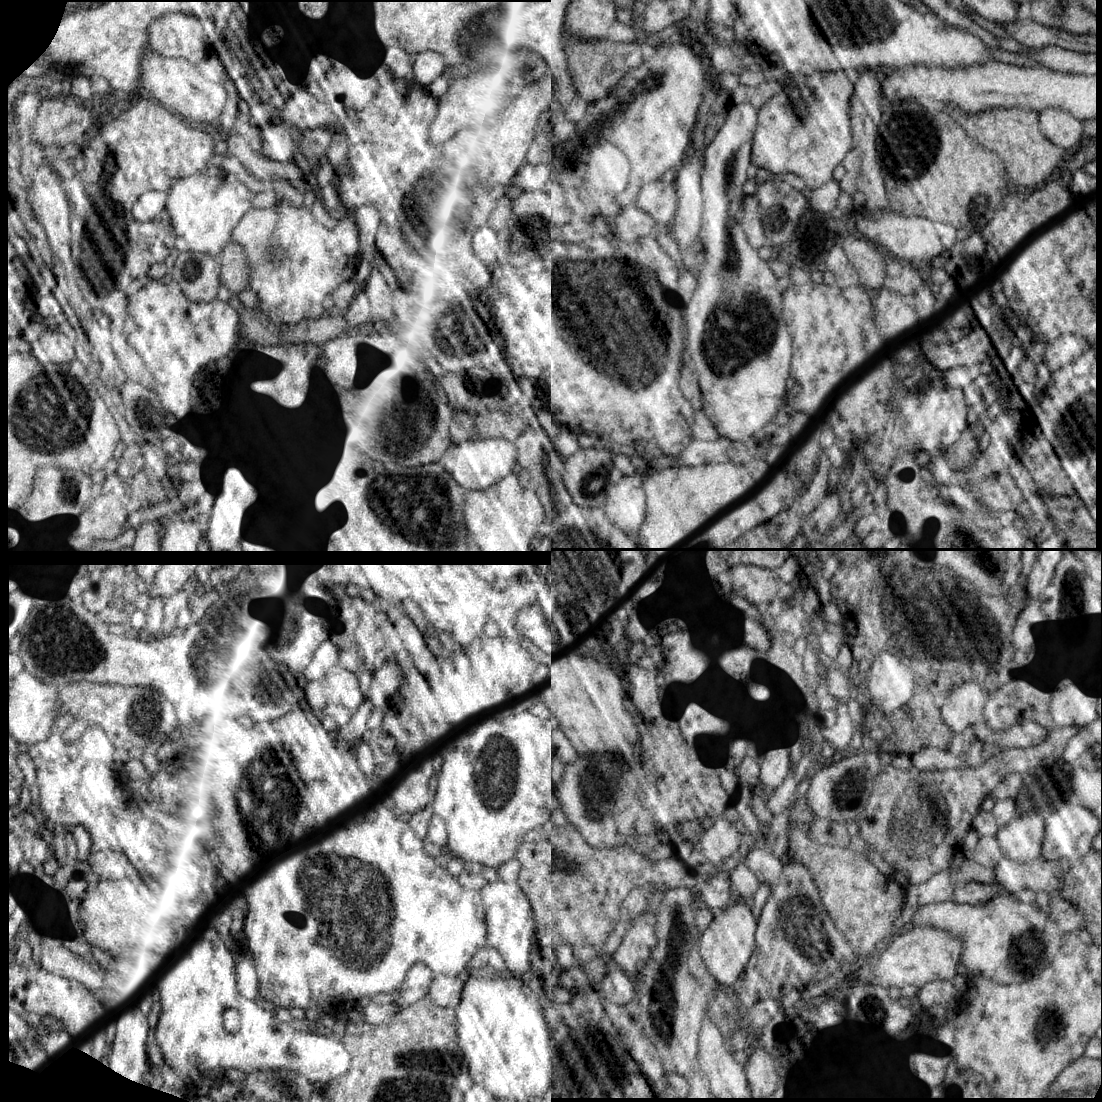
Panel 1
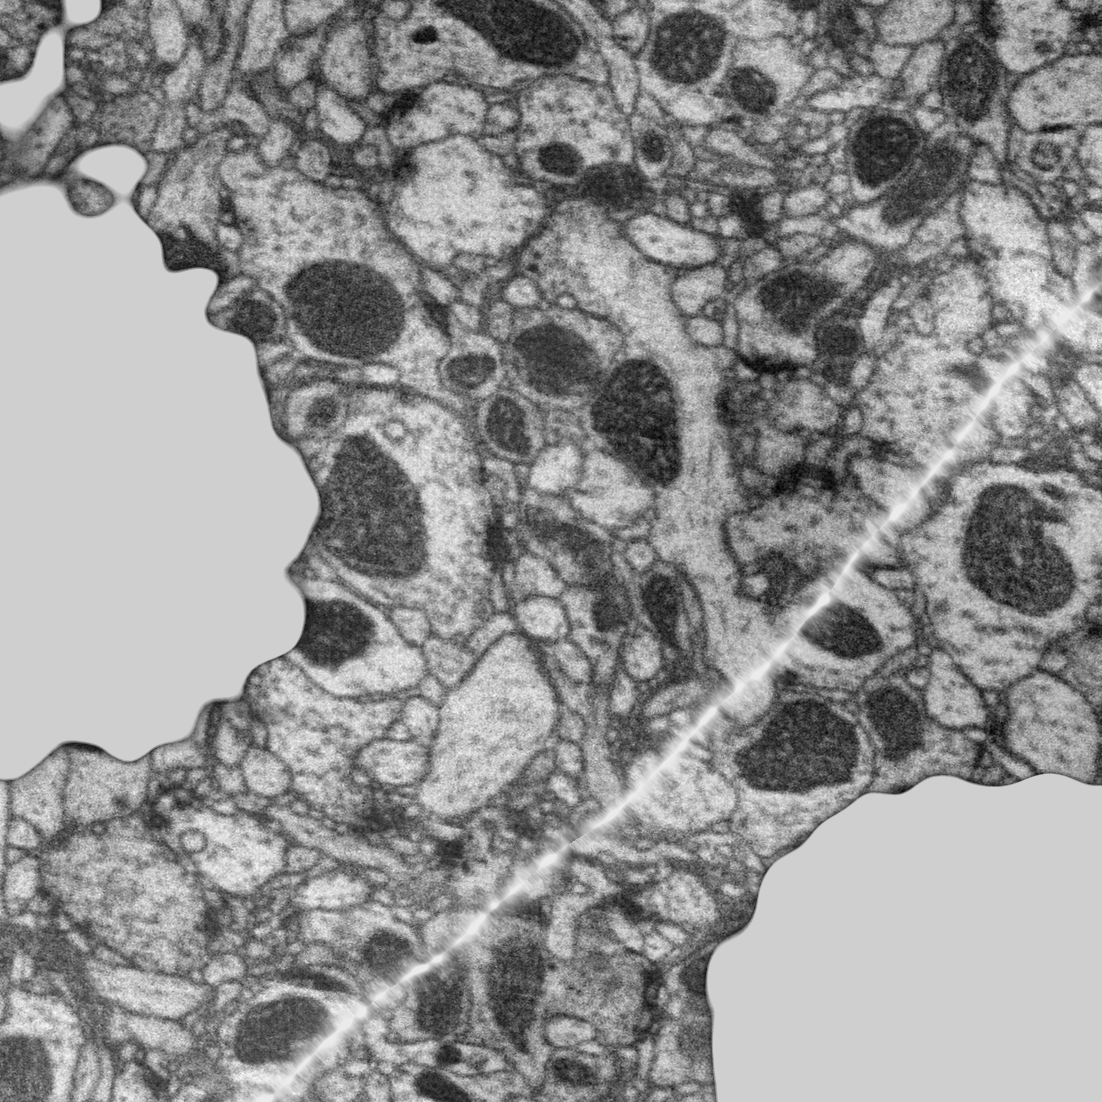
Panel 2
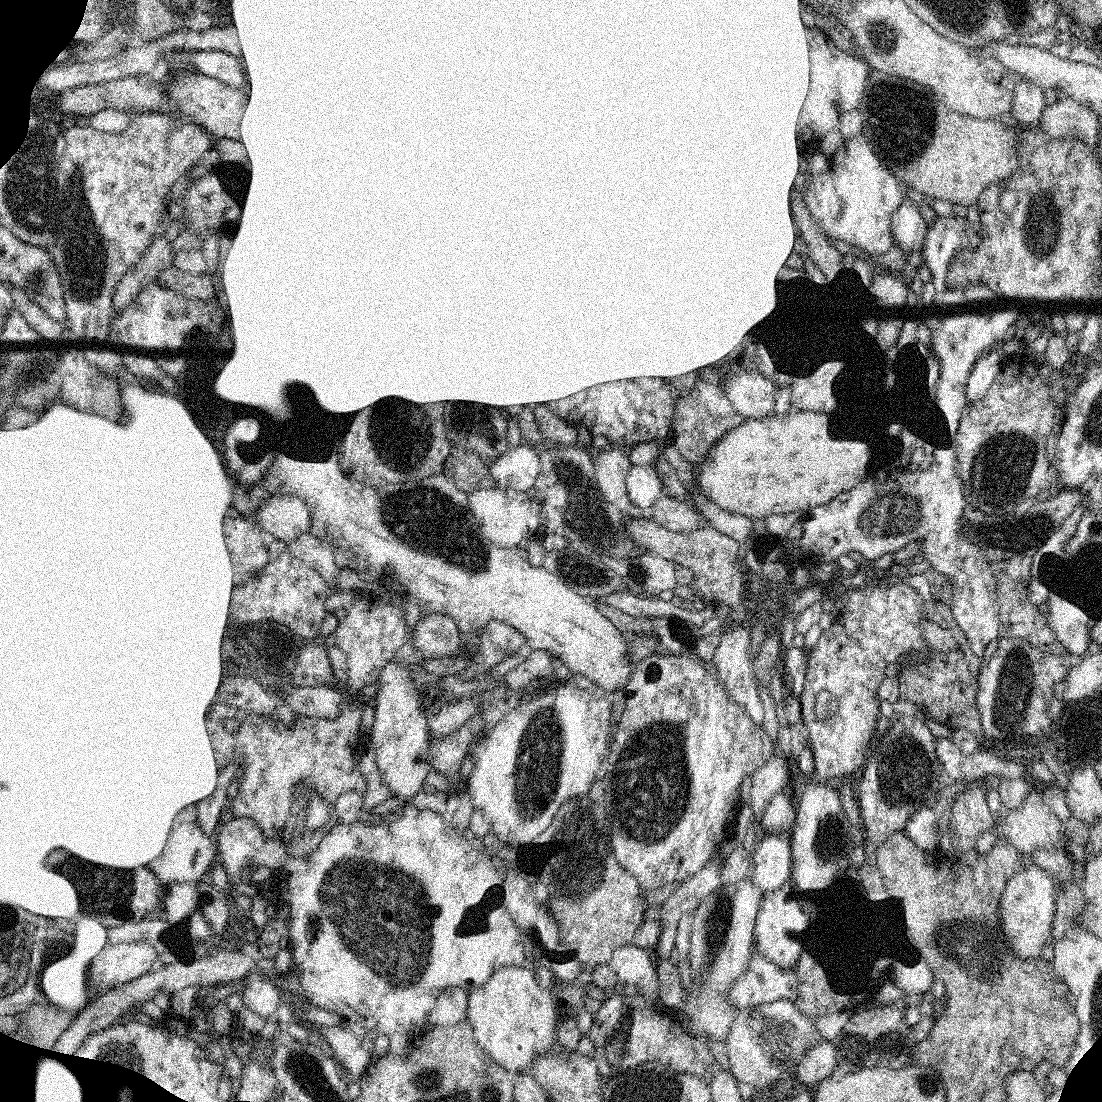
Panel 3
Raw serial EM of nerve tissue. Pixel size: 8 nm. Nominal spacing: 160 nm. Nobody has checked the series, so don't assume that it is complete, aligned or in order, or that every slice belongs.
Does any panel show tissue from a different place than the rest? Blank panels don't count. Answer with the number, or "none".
none

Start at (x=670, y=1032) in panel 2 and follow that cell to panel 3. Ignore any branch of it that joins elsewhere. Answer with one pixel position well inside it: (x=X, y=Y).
(x=970, y=813)

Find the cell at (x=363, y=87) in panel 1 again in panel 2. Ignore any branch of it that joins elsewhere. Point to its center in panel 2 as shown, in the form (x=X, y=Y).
(x=274, y=149)

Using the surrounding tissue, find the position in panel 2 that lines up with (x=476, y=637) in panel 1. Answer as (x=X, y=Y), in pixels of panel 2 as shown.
(x=717, y=510)

